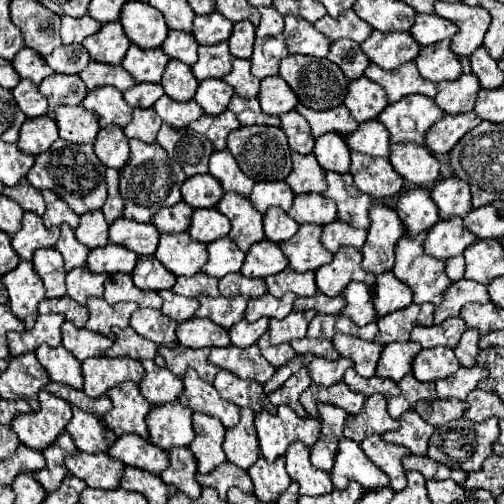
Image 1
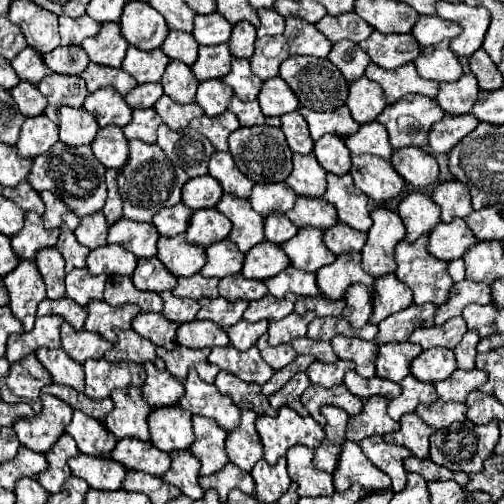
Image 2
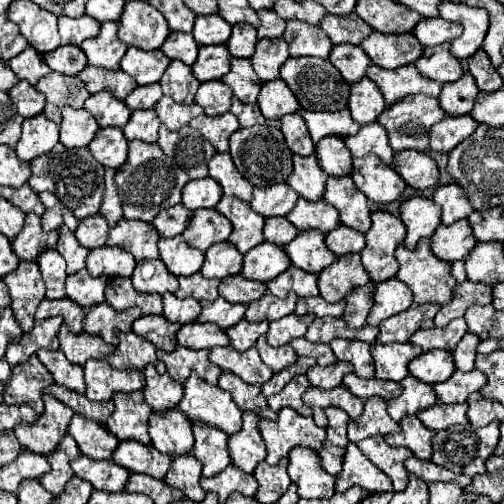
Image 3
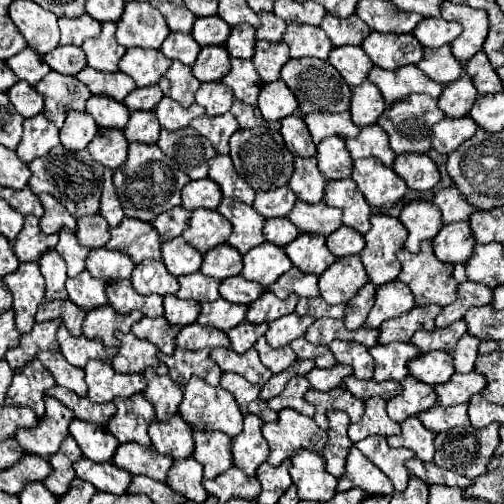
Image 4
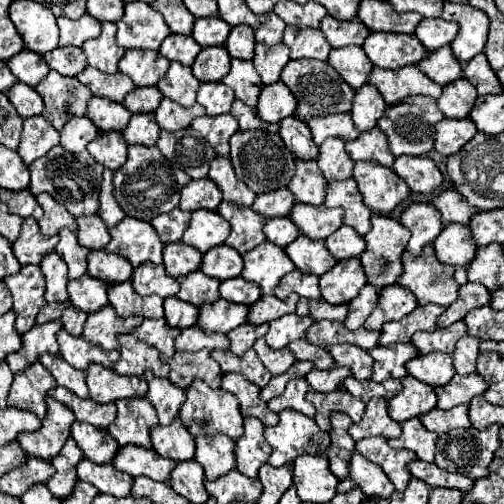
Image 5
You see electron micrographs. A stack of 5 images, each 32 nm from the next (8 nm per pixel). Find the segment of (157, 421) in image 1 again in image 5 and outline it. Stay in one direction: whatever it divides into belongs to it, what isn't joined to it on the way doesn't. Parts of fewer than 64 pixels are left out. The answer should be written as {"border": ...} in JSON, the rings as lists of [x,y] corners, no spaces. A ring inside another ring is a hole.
{"border":[[[176,418],[168,426],[158,424],[156,428],[152,428],[150,438],[154,450],[164,458],[172,458],[176,462],[194,458],[194,438],[188,428],[180,424],[180,418]]]}

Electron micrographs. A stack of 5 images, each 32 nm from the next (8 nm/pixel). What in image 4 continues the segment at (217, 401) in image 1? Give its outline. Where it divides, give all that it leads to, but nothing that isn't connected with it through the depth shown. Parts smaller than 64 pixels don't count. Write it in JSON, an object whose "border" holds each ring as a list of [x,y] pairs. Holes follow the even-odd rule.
{"border":[[[192,376],[184,386],[184,400],[178,412],[198,430],[220,430],[230,438],[242,430],[242,412],[234,396],[224,388],[206,384],[198,376]]]}

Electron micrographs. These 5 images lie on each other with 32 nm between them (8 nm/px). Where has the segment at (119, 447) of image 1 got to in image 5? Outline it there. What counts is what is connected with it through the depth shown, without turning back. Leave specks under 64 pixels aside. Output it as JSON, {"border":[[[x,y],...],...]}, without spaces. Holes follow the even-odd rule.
{"border":[[[126,444],[124,448],[120,448],[116,454],[116,460],[112,460],[112,464],[118,470],[130,474],[132,478],[148,476],[148,478],[158,480],[158,482],[168,482],[170,472],[176,466],[174,460],[162,458],[154,450],[140,448],[136,444]]]}

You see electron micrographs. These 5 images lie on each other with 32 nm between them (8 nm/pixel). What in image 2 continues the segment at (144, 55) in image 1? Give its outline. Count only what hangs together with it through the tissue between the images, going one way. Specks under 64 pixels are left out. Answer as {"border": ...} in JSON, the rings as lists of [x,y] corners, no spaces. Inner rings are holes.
{"border":[[[130,46],[126,52],[126,58],[122,62],[122,68],[130,76],[134,76],[134,80],[138,84],[146,84],[146,82],[160,82],[168,62],[170,62],[170,58],[164,56],[164,52],[160,52],[160,48],[146,52],[136,46]]]}

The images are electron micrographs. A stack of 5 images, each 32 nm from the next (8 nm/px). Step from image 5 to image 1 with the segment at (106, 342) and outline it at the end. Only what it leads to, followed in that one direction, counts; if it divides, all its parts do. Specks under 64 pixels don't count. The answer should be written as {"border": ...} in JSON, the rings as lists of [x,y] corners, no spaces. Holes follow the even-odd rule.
{"border":[[[92,298],[86,302],[86,306],[90,310],[90,320],[86,322],[86,328],[108,338],[114,338],[112,328],[126,328],[130,314],[138,308],[136,302],[108,304],[104,298]]]}

